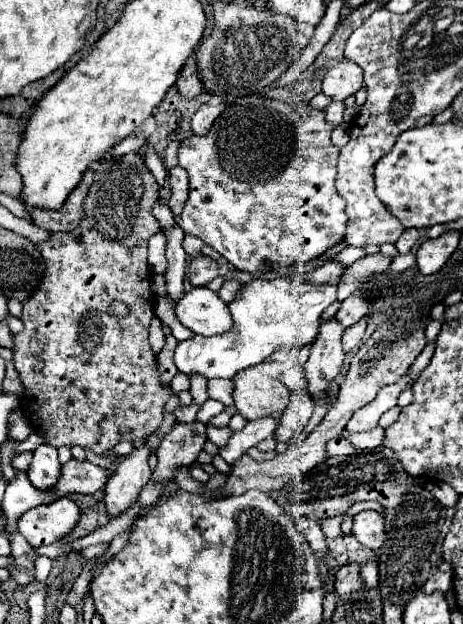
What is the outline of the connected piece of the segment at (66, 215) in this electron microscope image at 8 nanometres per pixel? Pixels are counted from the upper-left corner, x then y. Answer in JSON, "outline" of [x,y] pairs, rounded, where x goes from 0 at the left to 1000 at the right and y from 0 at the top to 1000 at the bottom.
{"outline":[[[190,272],[177,285],[177,292],[160,301],[160,308],[147,314],[147,321],[138,324],[138,330],[121,340],[104,340],[104,337],[86,337],[86,333],[60,333],[69,353],[78,362],[104,369],[104,372],[151,372],[160,365],[168,365],[173,353],[186,346],[181,340],[181,317],[194,304],[194,295],[203,288],[203,272]]]}

